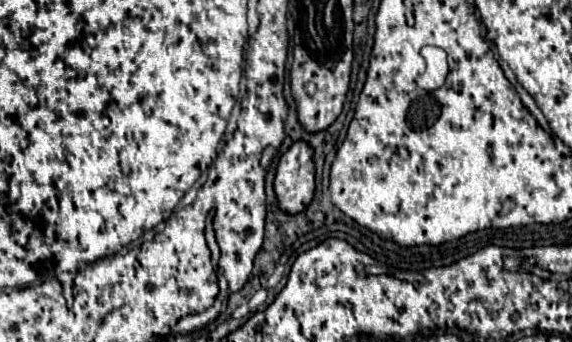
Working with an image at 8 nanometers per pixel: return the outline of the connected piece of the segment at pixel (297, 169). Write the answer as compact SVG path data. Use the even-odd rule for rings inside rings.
M297 141L279 161L275 175L275 195L279 209L285 213L301 213L313 199L315 169L313 149L305 141Z

